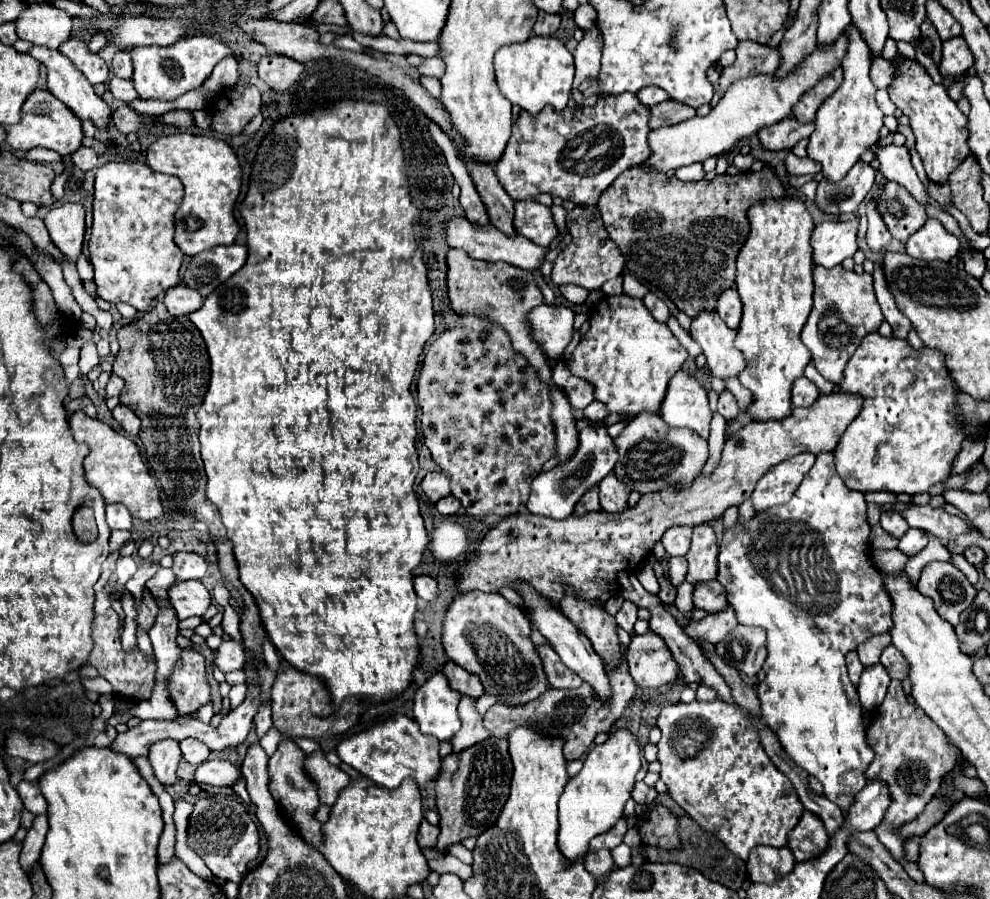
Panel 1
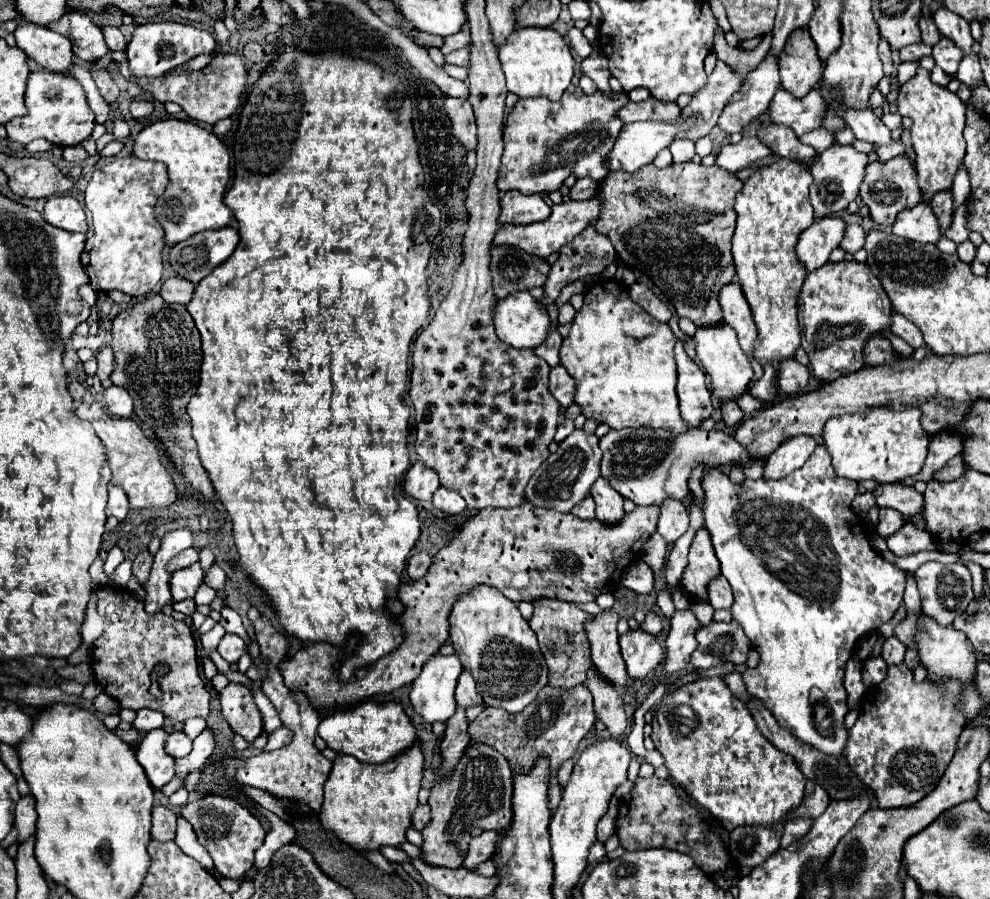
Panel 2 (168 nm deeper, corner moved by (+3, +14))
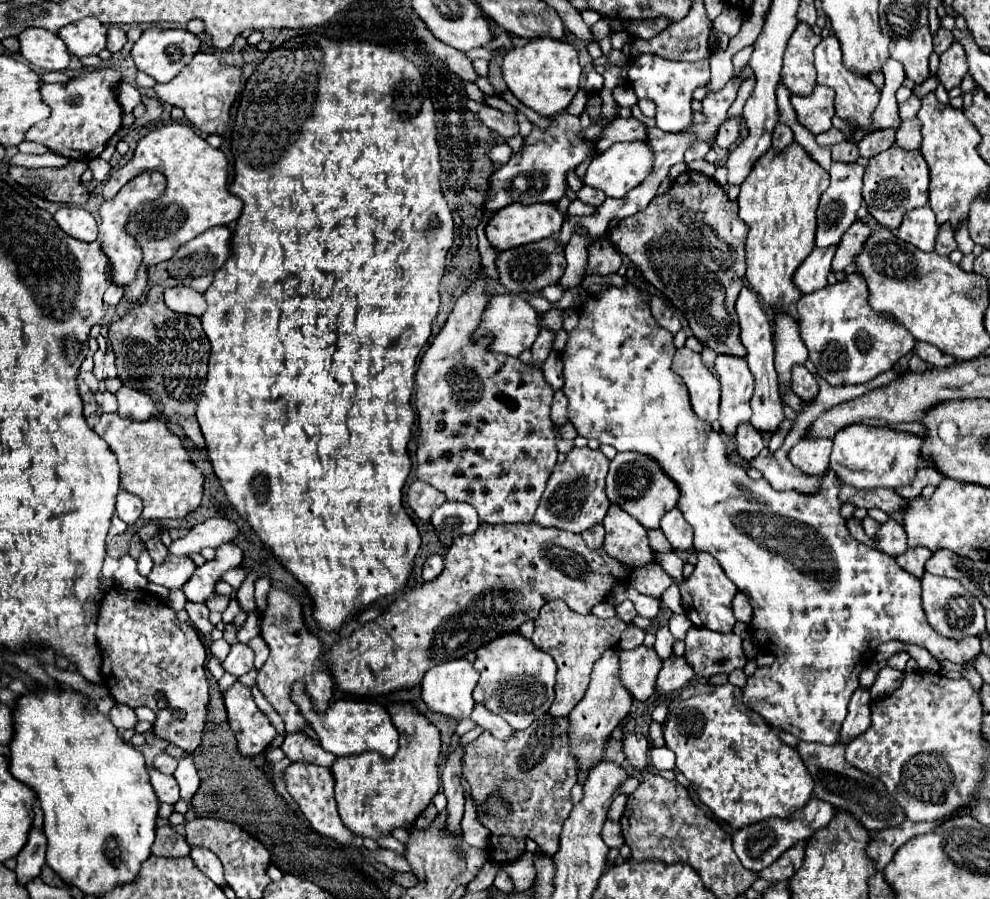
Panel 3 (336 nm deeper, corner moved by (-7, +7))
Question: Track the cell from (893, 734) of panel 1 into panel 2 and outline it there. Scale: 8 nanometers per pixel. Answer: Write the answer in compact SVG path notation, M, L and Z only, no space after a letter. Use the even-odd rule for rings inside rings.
M905 664L889 666L889 672L877 688L869 688L859 718L855 726L849 730L849 740L845 746L845 760L857 772L857 776L875 792L875 800L879 808L899 808L911 806L939 784L943 772L947 770L953 754L955 744L965 728L967 720L961 710L957 710L957 702L961 700L961 682L959 680L943 680L943 690L937 692L929 680L915 682L913 670Z

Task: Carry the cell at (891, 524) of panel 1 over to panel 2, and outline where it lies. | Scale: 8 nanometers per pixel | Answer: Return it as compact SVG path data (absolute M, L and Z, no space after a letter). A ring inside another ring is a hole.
M879 508L879 522L877 522L877 534L887 538L893 532L897 532L903 526L903 516L893 508Z

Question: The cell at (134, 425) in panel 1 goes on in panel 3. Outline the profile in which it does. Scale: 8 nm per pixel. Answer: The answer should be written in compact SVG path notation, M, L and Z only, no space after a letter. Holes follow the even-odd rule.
M121 387L115 395L117 395L117 401L119 401L119 415L123 419L147 421L157 413L155 403L147 395L139 393L131 387Z

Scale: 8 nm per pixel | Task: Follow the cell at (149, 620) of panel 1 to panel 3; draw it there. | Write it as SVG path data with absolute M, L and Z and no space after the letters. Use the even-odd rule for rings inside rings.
M155 535L153 539L147 541L147 551L149 551L149 555L151 555L151 559L153 559L155 565L161 565L161 563L167 559L167 555L169 555L169 551L167 551L167 547L161 543L159 535Z

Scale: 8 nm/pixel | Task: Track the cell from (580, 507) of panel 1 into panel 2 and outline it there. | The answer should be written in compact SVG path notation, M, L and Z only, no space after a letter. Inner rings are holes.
M587 496L581 504L577 504L573 508L573 514L577 514L577 518L581 520L593 520L595 518L595 502L591 496Z

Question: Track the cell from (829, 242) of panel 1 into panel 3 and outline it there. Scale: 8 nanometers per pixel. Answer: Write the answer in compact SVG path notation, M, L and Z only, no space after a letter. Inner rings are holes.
M835 245L823 249L815 247L811 255L803 261L803 265L795 271L795 285L801 289L801 293L811 293L827 285L827 275L831 271L835 249Z

